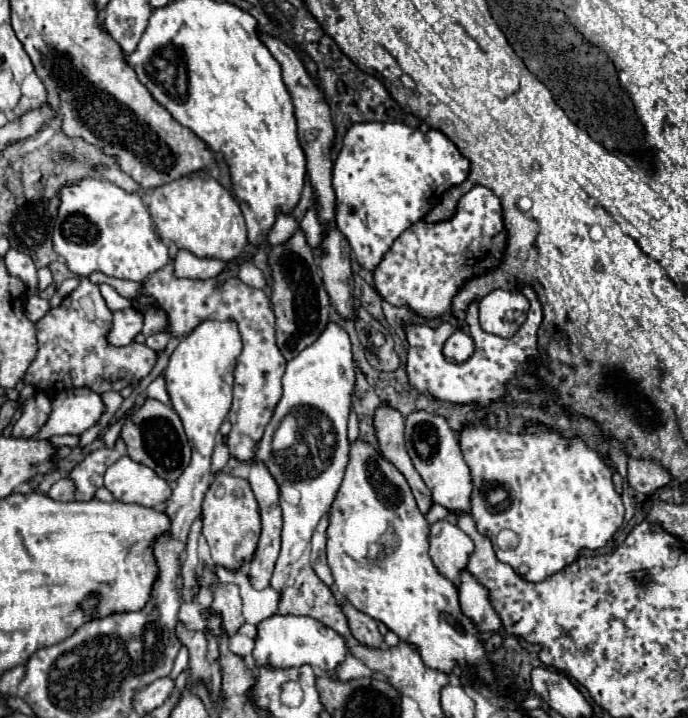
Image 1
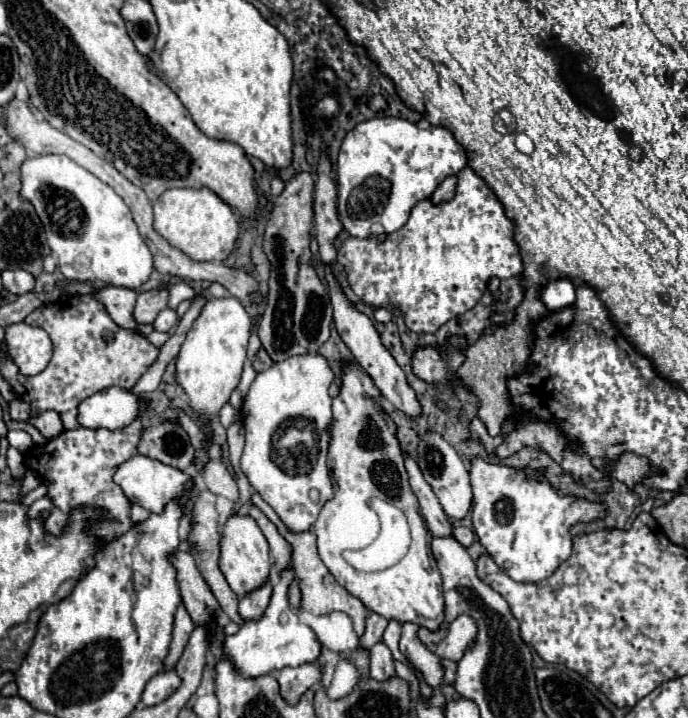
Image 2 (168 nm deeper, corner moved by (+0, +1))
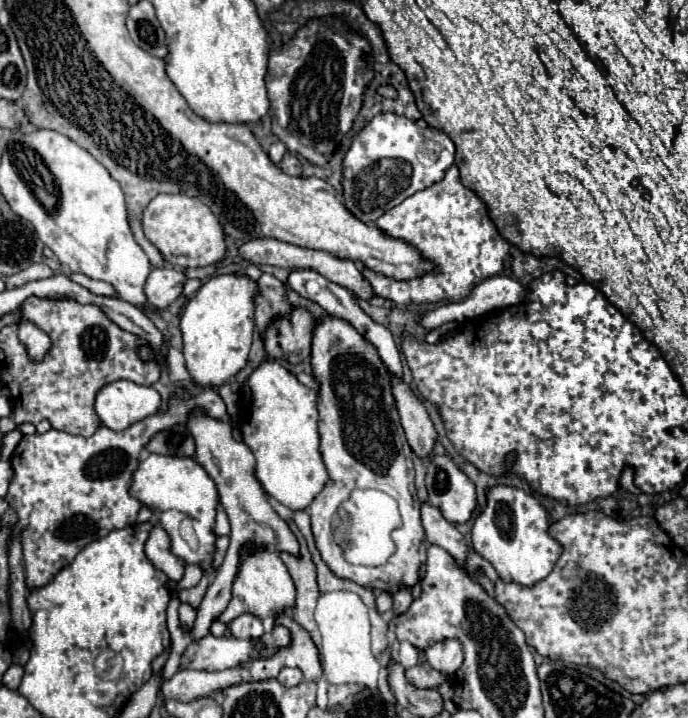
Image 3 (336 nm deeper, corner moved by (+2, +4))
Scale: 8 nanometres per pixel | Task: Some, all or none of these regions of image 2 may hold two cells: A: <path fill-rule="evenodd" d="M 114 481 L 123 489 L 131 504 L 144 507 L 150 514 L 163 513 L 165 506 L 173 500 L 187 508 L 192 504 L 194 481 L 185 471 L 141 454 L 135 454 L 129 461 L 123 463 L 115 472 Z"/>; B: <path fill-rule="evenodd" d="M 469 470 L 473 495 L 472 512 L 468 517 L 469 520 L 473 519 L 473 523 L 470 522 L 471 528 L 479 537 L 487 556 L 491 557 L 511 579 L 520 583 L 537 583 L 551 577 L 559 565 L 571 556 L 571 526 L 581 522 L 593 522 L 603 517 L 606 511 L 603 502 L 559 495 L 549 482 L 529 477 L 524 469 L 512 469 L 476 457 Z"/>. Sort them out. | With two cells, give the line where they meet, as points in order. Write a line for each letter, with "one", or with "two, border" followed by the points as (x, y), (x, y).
A: one
B: one

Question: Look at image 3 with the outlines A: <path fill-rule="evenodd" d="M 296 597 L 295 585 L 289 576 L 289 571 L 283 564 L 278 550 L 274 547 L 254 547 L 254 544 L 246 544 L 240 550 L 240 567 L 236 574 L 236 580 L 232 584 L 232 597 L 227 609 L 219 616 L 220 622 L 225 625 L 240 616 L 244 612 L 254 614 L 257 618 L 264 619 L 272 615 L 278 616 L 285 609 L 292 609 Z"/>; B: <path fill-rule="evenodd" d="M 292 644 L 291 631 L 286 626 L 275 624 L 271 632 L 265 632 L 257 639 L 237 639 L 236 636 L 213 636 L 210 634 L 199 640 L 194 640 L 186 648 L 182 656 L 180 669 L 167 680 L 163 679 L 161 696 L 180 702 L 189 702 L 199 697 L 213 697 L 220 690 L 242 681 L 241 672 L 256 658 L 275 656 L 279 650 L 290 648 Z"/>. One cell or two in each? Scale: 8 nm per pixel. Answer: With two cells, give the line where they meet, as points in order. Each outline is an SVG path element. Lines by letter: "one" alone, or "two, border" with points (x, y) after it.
A: one
B: two, border (244, 667), (237, 666), (218, 671), (197, 670), (188, 667), (180, 669)

